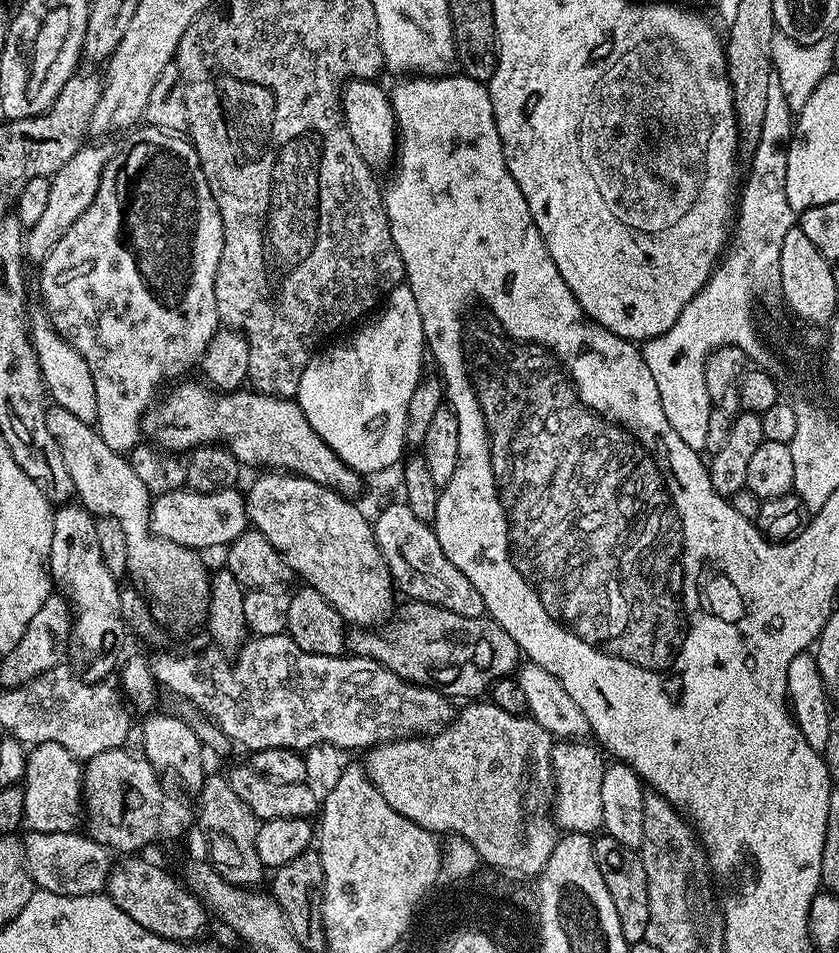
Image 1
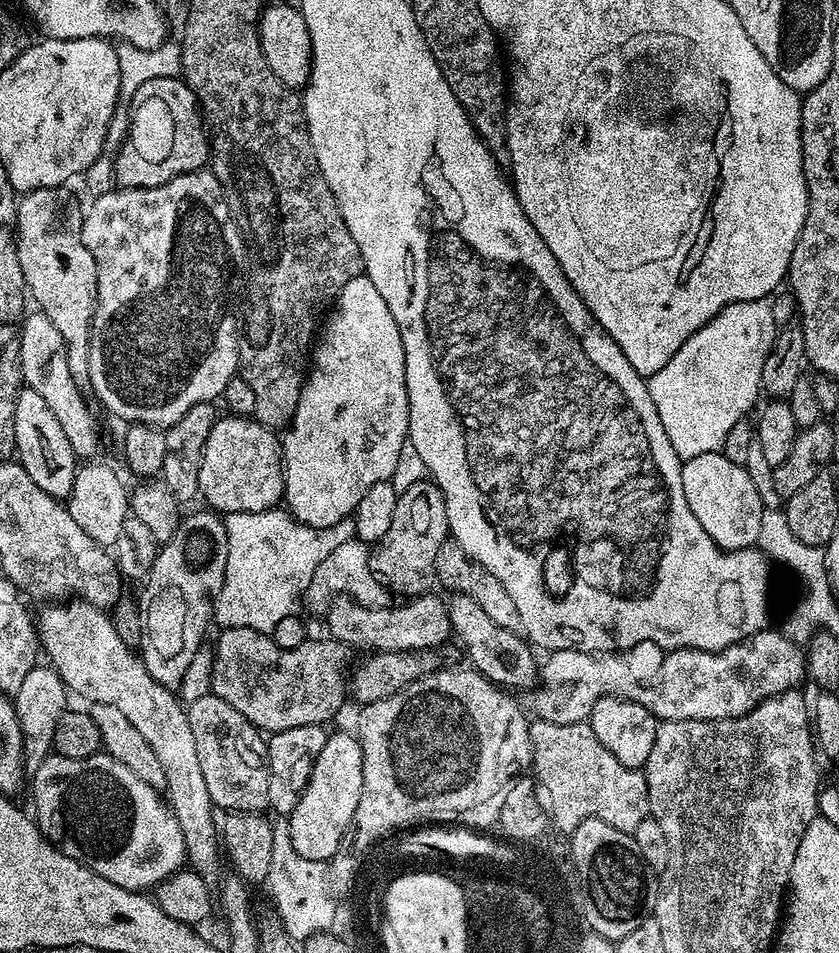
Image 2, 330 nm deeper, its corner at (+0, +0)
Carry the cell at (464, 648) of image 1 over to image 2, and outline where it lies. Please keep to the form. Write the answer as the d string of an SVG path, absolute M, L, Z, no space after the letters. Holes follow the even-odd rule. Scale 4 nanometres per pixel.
M225 628L216 640L212 658L211 695L222 698L222 702L230 702L238 714L242 714L261 733L271 734L290 730L294 726L310 726L311 724L327 725L340 712L340 699L346 696L346 684L340 681L340 675L349 667L347 644L339 644L337 640L309 638L297 648L279 648L271 635L254 631L254 629Z

